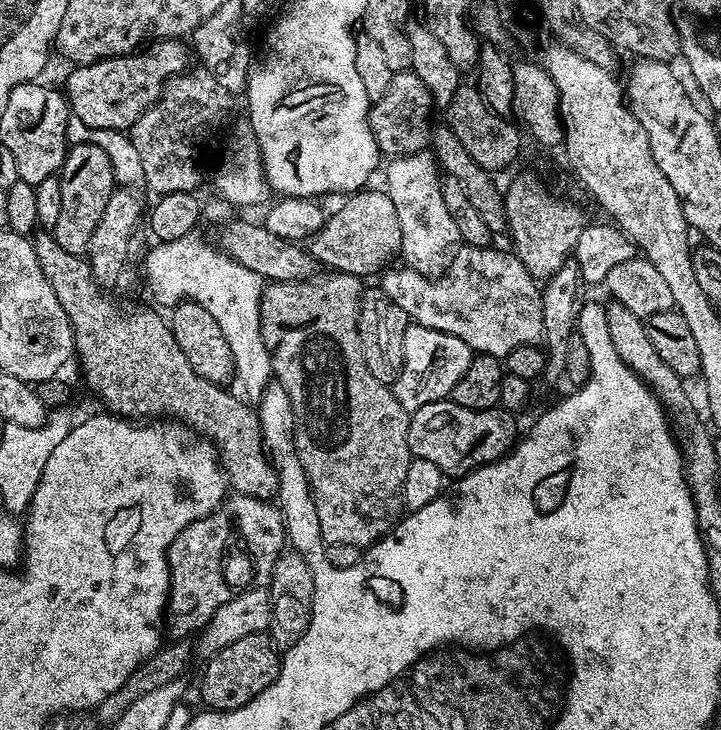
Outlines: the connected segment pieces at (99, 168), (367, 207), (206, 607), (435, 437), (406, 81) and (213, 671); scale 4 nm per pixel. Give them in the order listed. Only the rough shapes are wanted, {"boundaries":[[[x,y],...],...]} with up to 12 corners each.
{"boundaries":[[[69,147],[50,233],[83,257],[117,182],[105,150]],[[387,191],[351,193],[307,251],[351,276],[396,256],[401,227]],[[229,495],[168,548],[176,636],[268,588],[275,503]],[[451,398],[409,415],[408,448],[459,478],[512,451],[499,407]],[[411,70],[394,72],[368,110],[388,158],[425,151],[432,95]],[[267,632],[207,657],[200,696],[238,710],[275,682],[281,653]]]}

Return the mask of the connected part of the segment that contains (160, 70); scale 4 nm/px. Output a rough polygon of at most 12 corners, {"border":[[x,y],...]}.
{"border":[[158,40],[73,67],[71,115],[120,132],[187,69],[189,45]]}

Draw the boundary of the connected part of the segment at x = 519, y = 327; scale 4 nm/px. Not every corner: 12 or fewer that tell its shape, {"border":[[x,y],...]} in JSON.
{"border":[[464,244],[439,278],[389,267],[409,321],[503,358],[543,341],[541,285]]}

